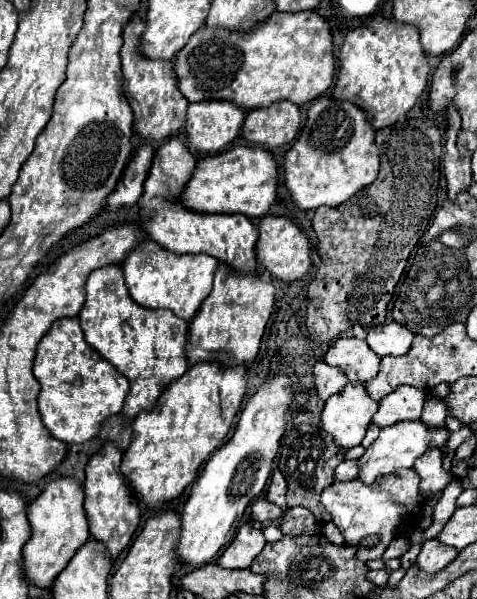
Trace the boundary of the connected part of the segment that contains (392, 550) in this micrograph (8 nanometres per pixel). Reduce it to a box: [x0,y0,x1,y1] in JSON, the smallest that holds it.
[382,537,411,562]

